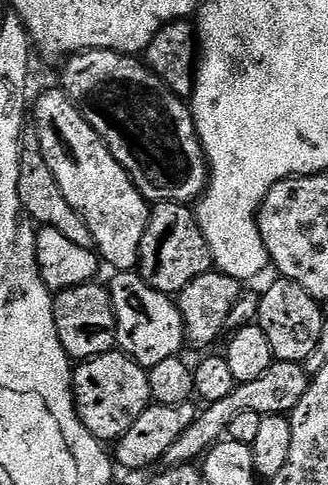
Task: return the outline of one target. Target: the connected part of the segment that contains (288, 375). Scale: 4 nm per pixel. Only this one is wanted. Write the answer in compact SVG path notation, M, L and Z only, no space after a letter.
M272 360L269 371L264 371L258 379L253 379L244 385L236 384L228 398L207 405L204 413L202 410L196 416L193 424L181 435L181 439L177 439L177 443L173 443L173 447L169 447L169 451L163 456L162 464L170 467L198 462L207 450L227 437L229 423L233 423L234 417L242 415L245 411L253 411L262 417L291 414L297 407L297 403L301 403L301 398L305 396L305 391L311 385L311 377L303 369L306 368L298 361Z

